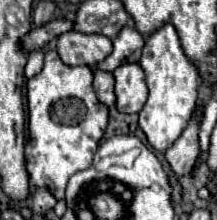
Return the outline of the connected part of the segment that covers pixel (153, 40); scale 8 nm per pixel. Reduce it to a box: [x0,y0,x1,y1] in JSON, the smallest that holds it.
[139,25,201,153]

